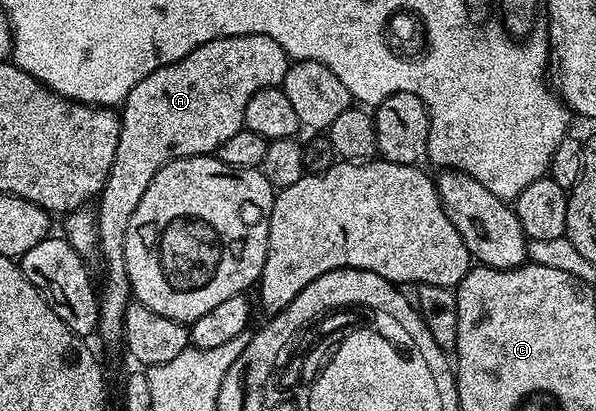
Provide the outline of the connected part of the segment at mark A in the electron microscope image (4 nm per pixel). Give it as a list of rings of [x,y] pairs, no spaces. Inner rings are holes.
[[[223,35],[220,39],[213,39],[192,49],[188,57],[164,65],[156,69],[156,73],[148,73],[148,77],[144,77],[144,81],[140,81],[140,85],[128,93],[126,102],[120,107],[122,128],[120,141],[116,145],[116,157],[96,206],[98,255],[106,262],[98,291],[97,329],[97,334],[102,335],[104,342],[117,344],[122,338],[124,313],[132,301],[124,257],[128,221],[132,221],[132,213],[136,213],[136,205],[140,205],[140,197],[144,197],[144,189],[148,189],[152,177],[156,177],[158,170],[174,159],[214,155],[218,147],[224,145],[224,141],[236,137],[236,133],[243,130],[244,109],[248,101],[252,101],[252,93],[265,87],[281,87],[291,62],[284,49],[280,49],[280,45],[267,35]]]

